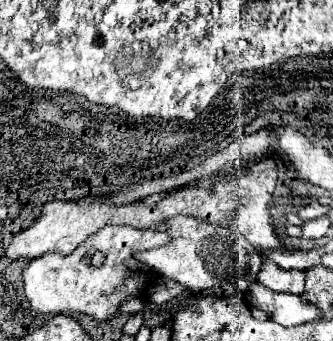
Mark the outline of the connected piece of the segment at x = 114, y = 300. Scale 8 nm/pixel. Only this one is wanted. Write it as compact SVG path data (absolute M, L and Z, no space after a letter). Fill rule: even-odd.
M108 226L96 236L90 236L84 244L80 244L72 254L48 254L34 258L22 272L24 292L36 312L54 316L54 314L88 314L94 320L108 320L118 314L118 306L126 298L136 298L146 294L152 284L150 270L134 260L134 252L158 248L160 244L168 244L170 238L158 230L136 230L130 226ZM98 250L102 252L104 266L94 268L88 260L84 260L86 252Z

